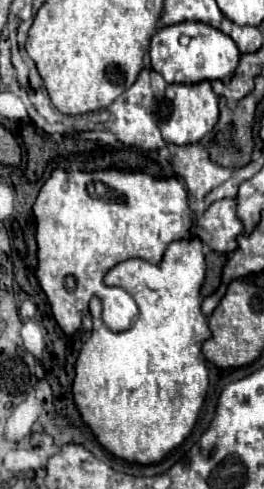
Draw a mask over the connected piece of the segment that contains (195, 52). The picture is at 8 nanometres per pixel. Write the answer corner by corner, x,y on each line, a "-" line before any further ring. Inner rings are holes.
185,21
161,27
151,39
149,55
151,67
157,73
161,73
167,83
199,83
205,79
207,81
219,79
223,83
229,83
241,57
235,41
229,35
199,21

